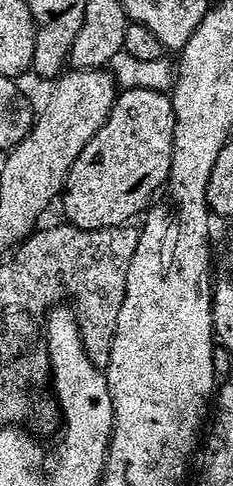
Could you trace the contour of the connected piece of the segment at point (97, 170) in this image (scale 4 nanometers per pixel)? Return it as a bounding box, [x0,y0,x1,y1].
[61,87,175,229]

